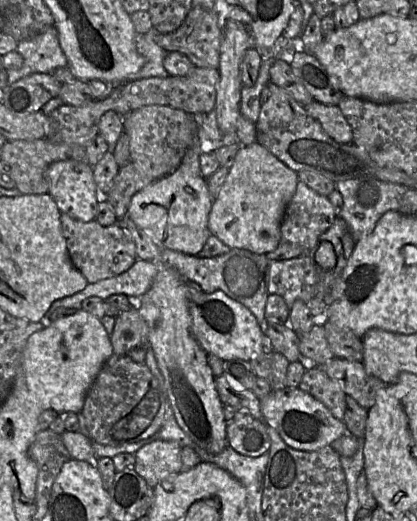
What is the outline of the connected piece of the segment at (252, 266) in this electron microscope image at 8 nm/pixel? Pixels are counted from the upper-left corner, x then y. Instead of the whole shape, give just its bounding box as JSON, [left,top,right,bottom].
[161,248,269,334]

